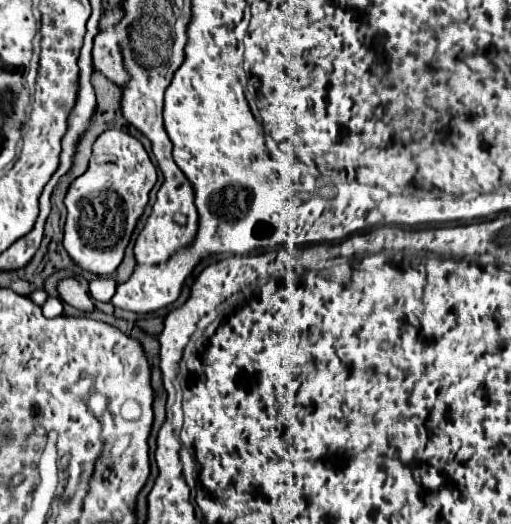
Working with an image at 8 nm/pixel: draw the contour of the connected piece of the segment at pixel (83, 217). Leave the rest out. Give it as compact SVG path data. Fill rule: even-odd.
M105 131L97 137L87 171L71 181L65 197L69 213L63 245L75 265L103 277L119 269L155 181L157 171L141 141L123 131Z

